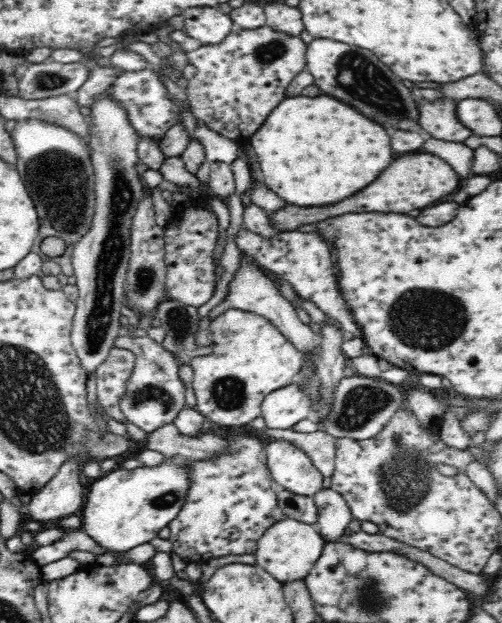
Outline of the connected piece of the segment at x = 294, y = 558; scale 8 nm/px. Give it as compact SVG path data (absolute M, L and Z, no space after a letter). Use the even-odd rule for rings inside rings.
M282 518L279 522L274 522L257 542L257 550L254 554L256 557L255 564L263 567L283 584L303 581L321 556L325 544L325 539L319 534L316 525Z

